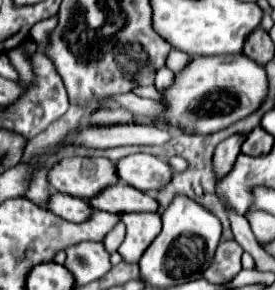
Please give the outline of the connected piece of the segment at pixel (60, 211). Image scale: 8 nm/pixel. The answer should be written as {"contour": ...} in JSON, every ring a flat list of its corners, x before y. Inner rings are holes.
{"contour":[[52,193,48,197,46,209,50,213,54,213,66,221,74,221,74,223,82,223,92,213,92,209,88,207,88,201,78,199,78,197,70,197,70,195,62,195,62,193]]}

